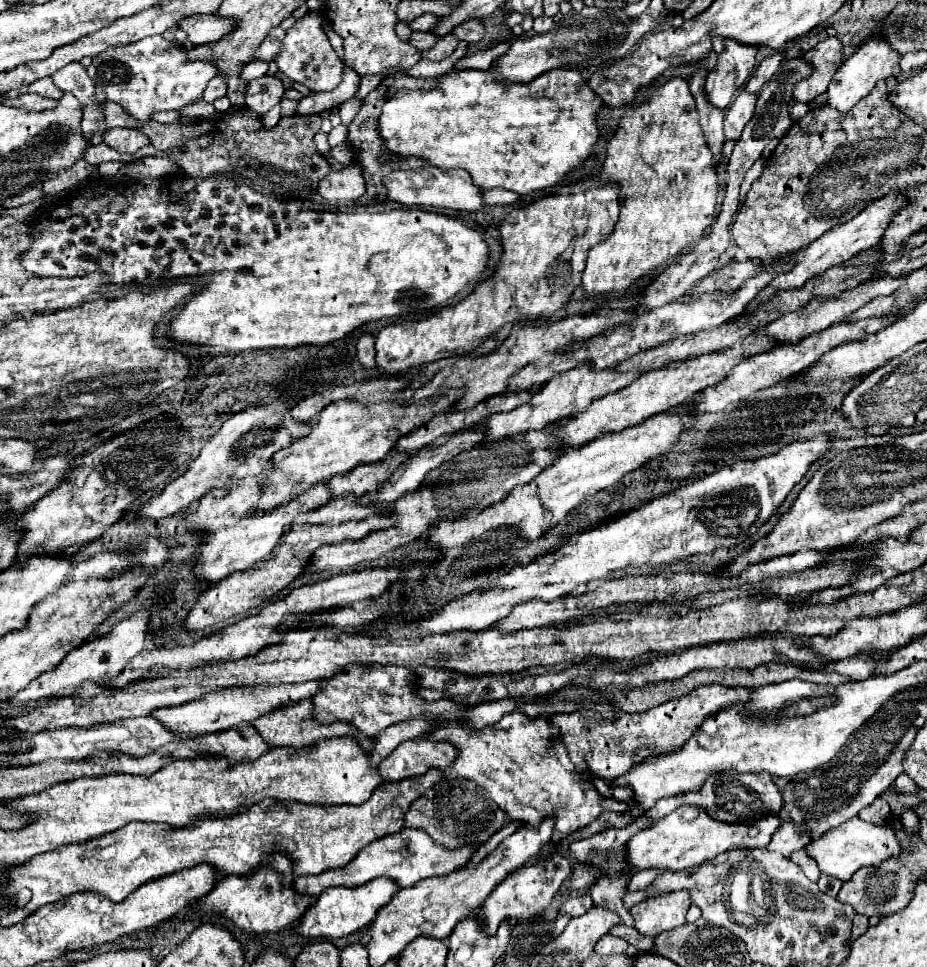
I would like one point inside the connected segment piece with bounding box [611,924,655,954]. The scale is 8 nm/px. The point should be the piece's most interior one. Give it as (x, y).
(644, 944)

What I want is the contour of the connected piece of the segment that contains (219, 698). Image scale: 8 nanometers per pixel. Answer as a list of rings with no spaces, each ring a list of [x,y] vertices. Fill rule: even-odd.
[[[303,682],[303,684],[281,684],[271,688],[225,688],[217,692],[209,692],[197,700],[191,700],[189,704],[181,704],[177,708],[159,708],[157,712],[151,712],[157,722],[165,724],[165,728],[173,730],[175,734],[181,734],[185,738],[199,738],[213,732],[229,730],[241,722],[253,722],[259,716],[269,714],[271,710],[277,710],[285,706],[287,702],[299,702],[301,698],[311,698],[313,692],[317,692],[319,682]]]

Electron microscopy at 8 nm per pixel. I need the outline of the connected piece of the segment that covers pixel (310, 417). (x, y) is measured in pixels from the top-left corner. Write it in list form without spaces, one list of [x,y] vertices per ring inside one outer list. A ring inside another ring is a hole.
[[[315,393],[307,398],[300,400],[297,406],[291,410],[291,414],[299,422],[312,422],[318,417],[320,411],[326,406],[321,394]]]

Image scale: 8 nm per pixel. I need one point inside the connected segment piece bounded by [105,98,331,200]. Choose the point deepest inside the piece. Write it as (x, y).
(283, 160)

